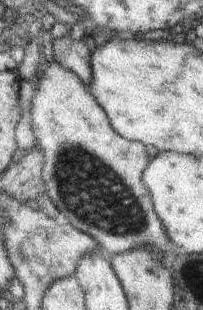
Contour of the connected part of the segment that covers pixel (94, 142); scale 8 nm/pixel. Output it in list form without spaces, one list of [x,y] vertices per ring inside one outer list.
[[[55,60],[51,62],[42,61],[39,69],[39,76],[36,77],[36,81],[33,83],[34,93],[32,95],[31,106],[30,106],[30,122],[37,144],[37,148],[41,149],[44,153],[44,166],[42,169],[42,178],[44,184],[46,185],[47,195],[51,198],[51,201],[55,204],[55,207],[61,213],[61,220],[68,221],[73,227],[76,227],[79,231],[86,233],[89,237],[92,237],[98,245],[105,251],[108,257],[112,255],[128,252],[132,249],[137,249],[141,246],[149,246],[150,248],[157,248],[160,254],[164,257],[164,264],[167,263],[167,257],[175,255],[177,250],[175,250],[171,243],[168,235],[166,234],[165,228],[163,227],[162,221],[159,216],[155,213],[155,208],[153,207],[153,200],[151,199],[151,194],[149,190],[145,187],[143,183],[143,172],[150,162],[150,157],[147,154],[147,146],[143,145],[137,140],[126,140],[121,137],[110,124],[109,118],[103,108],[97,103],[97,100],[91,95],[91,92],[87,89],[85,85],[77,74],[72,71],[65,69],[59,62]]]

